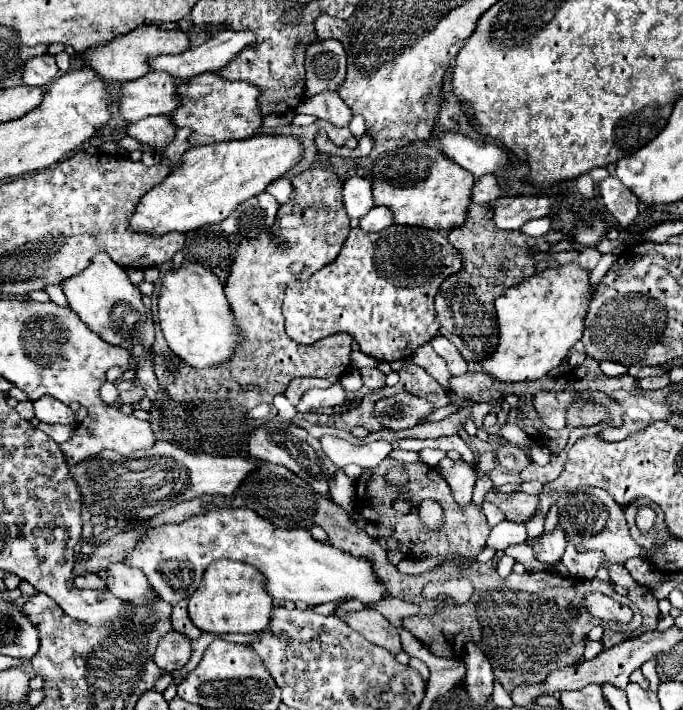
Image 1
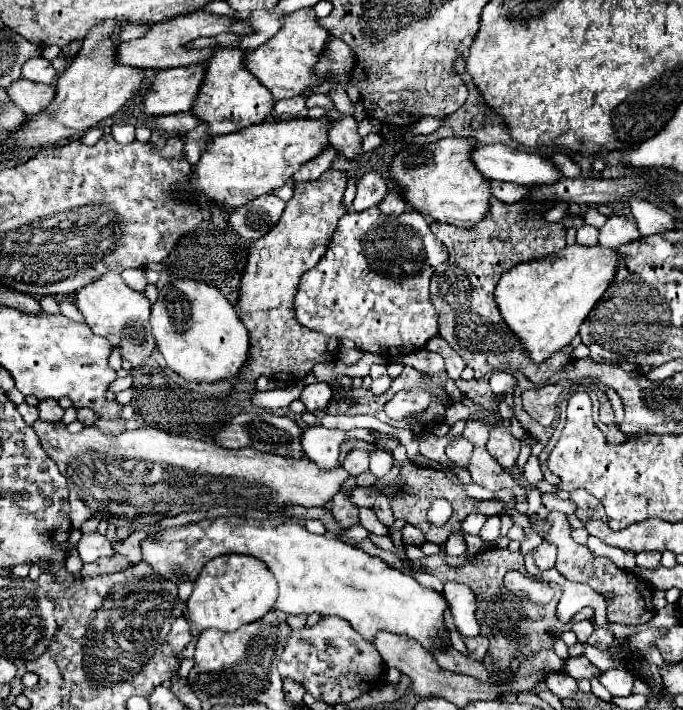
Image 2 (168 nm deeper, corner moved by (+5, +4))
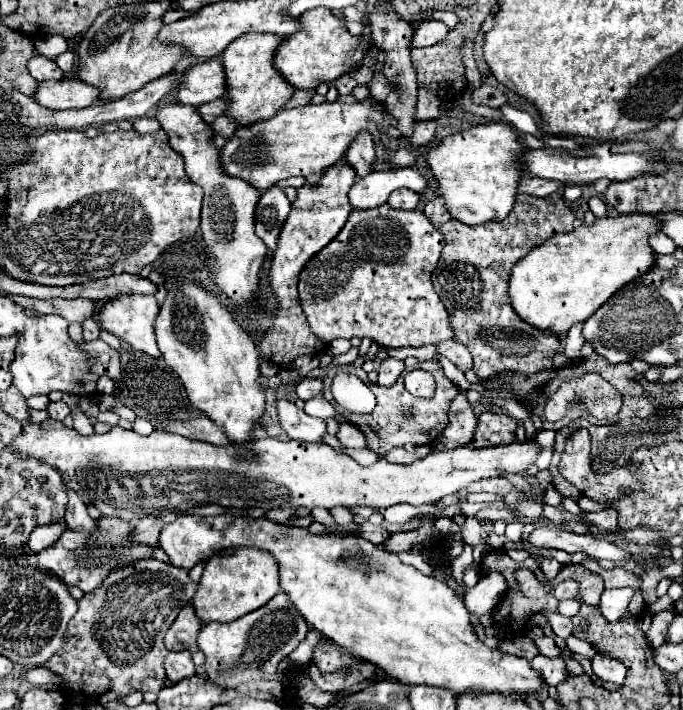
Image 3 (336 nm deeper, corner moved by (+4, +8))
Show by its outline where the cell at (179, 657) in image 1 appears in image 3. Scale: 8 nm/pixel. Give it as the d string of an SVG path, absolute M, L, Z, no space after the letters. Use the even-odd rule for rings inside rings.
M185 606L179 616L175 618L175 622L171 624L171 628L165 634L165 646L171 652L179 652L179 650L191 650L197 646L197 634L201 630L203 622L195 616L193 606Z

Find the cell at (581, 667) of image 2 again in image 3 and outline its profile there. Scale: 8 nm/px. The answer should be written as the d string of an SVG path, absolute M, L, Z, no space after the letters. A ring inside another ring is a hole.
M541 636L541 638L535 638L533 644L539 648L539 652L543 656L561 656L563 652L557 648L557 644L549 638L549 636Z

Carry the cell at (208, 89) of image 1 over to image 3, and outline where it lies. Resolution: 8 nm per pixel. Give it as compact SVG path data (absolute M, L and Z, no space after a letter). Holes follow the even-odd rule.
M243 34L243 38L231 42L221 54L227 74L227 116L235 118L241 126L275 116L295 92L295 88L279 74L279 70L273 64L273 56L281 40L283 38L279 38L277 34Z

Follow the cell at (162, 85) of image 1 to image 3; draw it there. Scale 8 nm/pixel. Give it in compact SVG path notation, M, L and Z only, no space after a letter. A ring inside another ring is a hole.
M211 58L203 64L195 64L185 70L185 80L177 90L177 100L191 106L223 98L227 92L225 70L219 58Z

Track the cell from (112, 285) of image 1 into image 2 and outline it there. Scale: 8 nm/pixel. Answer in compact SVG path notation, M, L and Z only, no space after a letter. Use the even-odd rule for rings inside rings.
M106 272L100 280L86 284L78 292L74 292L74 304L82 312L86 324L98 334L108 338L108 342L120 350L122 358L128 360L132 366L140 366L150 352L154 350L154 336L150 328L150 302L144 294L130 290L120 274Z

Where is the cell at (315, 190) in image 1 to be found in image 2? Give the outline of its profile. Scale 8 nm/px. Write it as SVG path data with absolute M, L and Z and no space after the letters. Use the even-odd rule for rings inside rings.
M326 170L318 180L294 182L294 196L286 202L286 208L278 224L266 236L262 236L260 240L254 240L252 246L248 248L246 268L242 272L240 290L238 290L236 312L250 334L250 356L244 368L236 376L228 378L230 382L256 382L260 376L266 376L270 380L282 380L292 384L296 380L304 380L316 364L334 362L334 354L328 350L330 338L320 332L312 332L308 328L298 326L294 316L290 316L290 312L292 312L292 300L294 300L294 292L300 276L306 270L314 268L314 264L318 264L318 260L324 256L338 220L346 214L342 206L346 184L348 184L348 176L346 172L340 172L340 170Z

